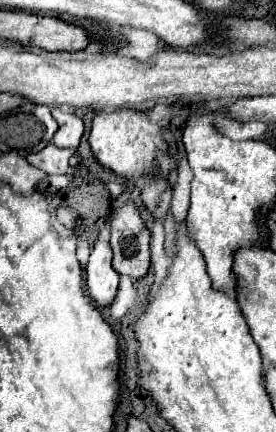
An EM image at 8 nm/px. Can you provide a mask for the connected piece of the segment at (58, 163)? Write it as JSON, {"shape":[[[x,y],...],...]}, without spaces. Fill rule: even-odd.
{"shape":[[[48,143],[42,151],[38,153],[30,153],[26,155],[26,159],[42,169],[46,175],[54,175],[54,173],[66,173],[68,171],[68,159],[74,155],[74,149],[60,149],[54,143]]]}

